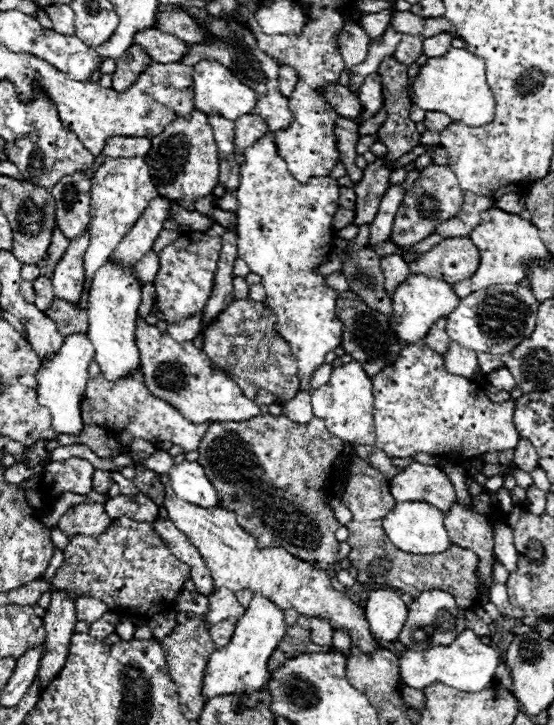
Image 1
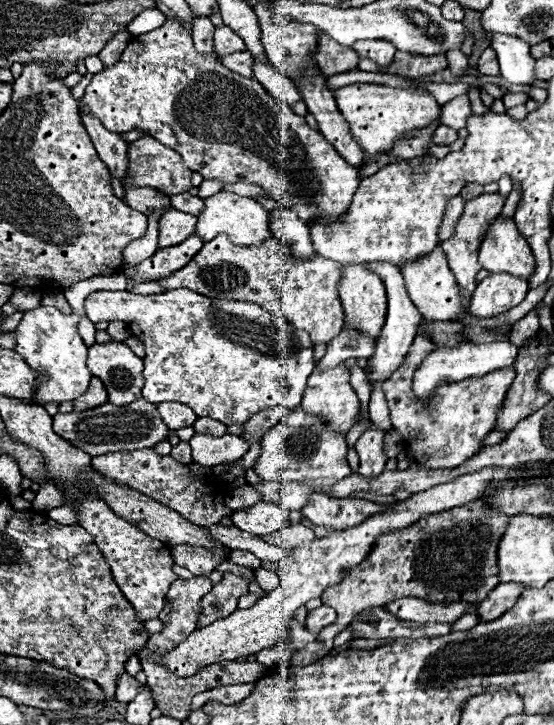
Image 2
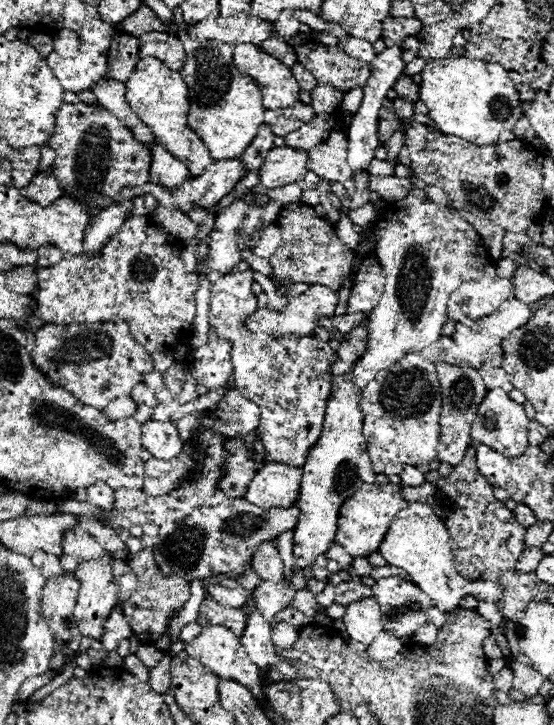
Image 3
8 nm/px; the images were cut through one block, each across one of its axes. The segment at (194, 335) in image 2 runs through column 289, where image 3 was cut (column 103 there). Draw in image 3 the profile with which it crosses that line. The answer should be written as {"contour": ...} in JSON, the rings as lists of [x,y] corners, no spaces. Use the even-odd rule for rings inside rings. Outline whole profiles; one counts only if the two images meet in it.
{"contour":[[[88,322],[88,324],[44,324],[40,330],[36,330],[36,346],[32,350],[34,366],[38,366],[52,382],[54,386],[66,388],[76,398],[80,398],[84,404],[94,406],[102,410],[112,398],[118,398],[122,394],[130,394],[132,388],[142,382],[142,376],[150,370],[154,370],[152,356],[132,338],[126,322]]]}

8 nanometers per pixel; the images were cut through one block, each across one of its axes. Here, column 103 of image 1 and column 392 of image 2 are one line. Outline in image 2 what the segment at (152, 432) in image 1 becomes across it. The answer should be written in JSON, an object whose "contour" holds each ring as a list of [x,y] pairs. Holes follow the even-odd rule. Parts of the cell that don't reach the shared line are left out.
{"contour":[[[426,334],[416,336],[410,346],[410,354],[406,362],[392,374],[392,378],[384,382],[384,392],[390,408],[392,426],[408,442],[410,450],[416,456],[416,464],[426,466],[428,470],[454,470],[484,448],[482,440],[496,426],[496,416],[514,380],[514,370],[504,368],[504,370],[496,370],[494,374],[486,374],[484,378],[468,378],[464,382],[438,386],[436,394],[432,394],[426,406],[414,398],[412,376],[414,376],[414,366],[418,366],[422,358],[426,358],[432,350],[434,344]]]}

